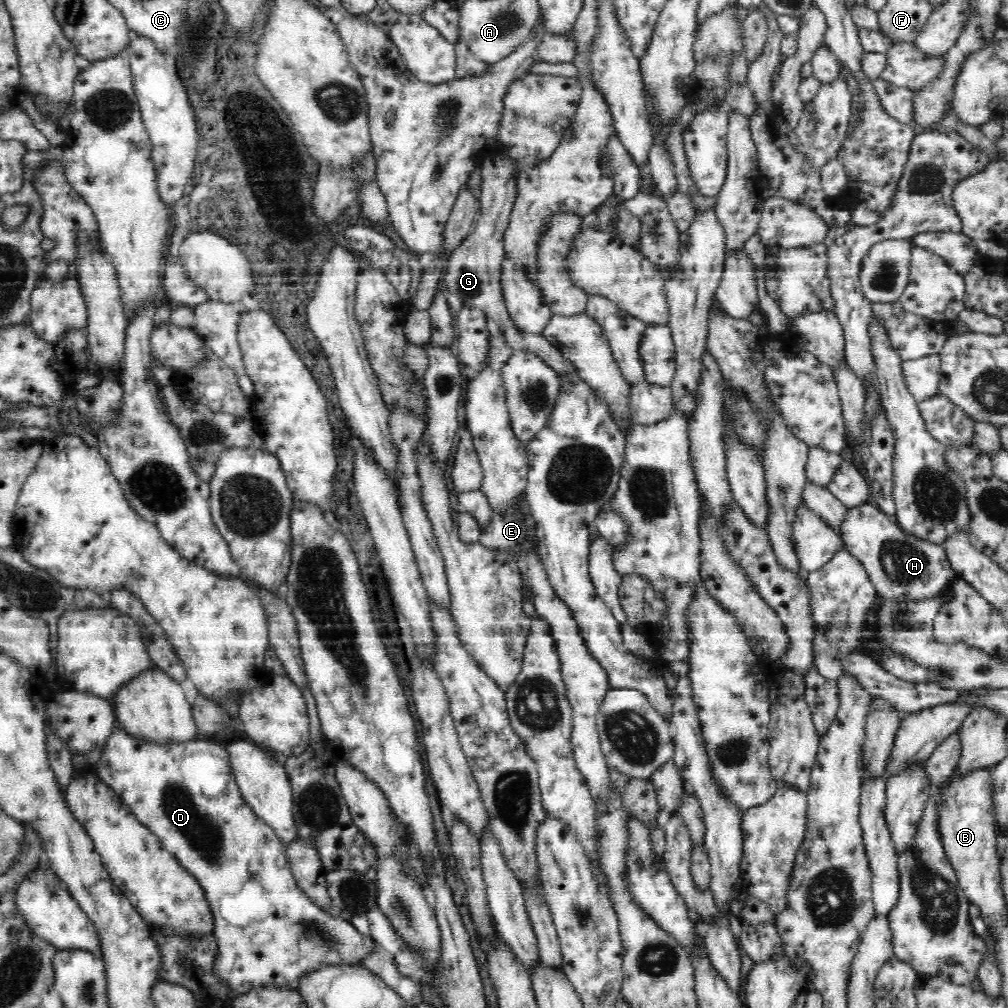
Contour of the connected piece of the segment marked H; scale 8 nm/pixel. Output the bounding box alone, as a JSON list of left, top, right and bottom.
[838,499,955,599]

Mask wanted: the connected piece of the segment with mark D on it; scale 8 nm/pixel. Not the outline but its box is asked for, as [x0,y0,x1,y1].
[95,725,368,995]

